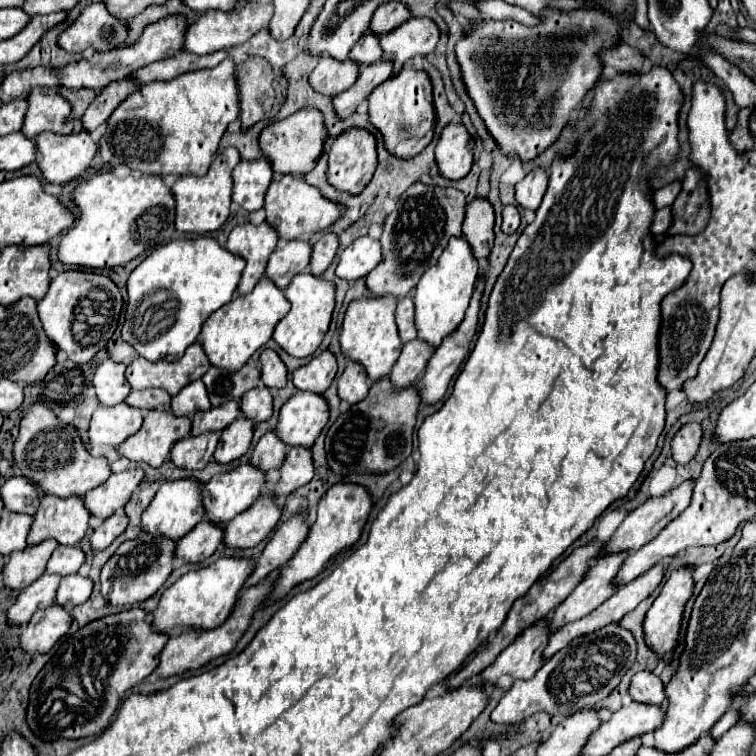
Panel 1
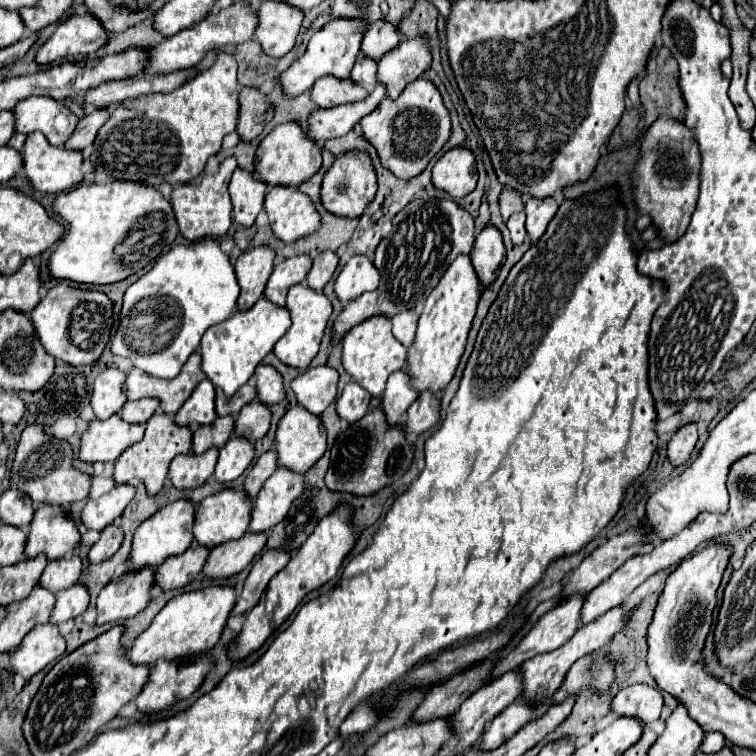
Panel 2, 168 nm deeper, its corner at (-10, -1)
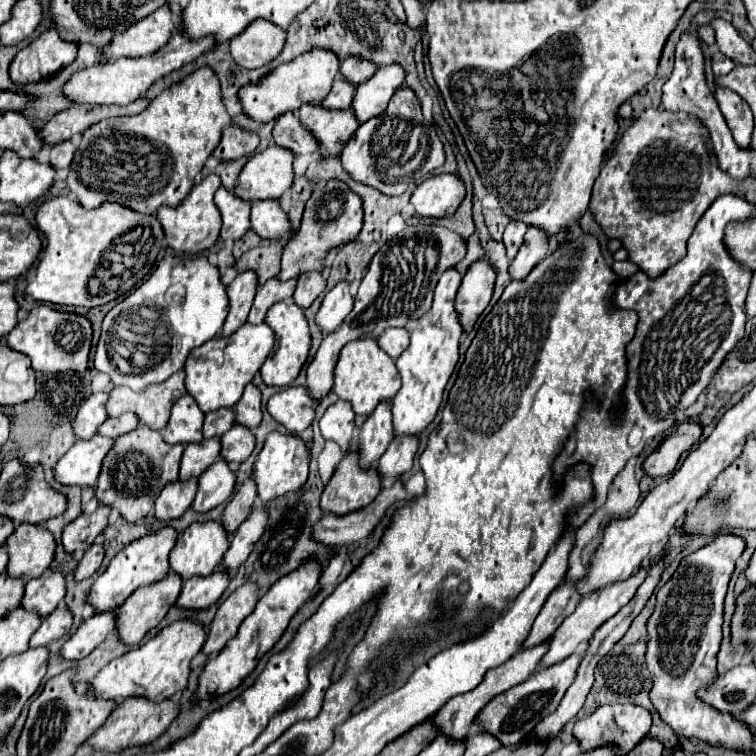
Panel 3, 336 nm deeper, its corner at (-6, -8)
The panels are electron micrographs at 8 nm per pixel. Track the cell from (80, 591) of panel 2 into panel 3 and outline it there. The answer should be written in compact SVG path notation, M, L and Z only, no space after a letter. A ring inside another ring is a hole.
M59 605L47 619L43 619L39 629L31 637L29 647L45 647L53 639L63 637L71 629L71 623L73 623L73 615L67 611L65 605Z

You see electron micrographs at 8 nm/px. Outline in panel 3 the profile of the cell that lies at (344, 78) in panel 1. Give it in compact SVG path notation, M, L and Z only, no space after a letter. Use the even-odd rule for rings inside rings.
M303 105L299 109L299 121L319 143L319 153L323 157L339 155L339 143L349 141L353 131L359 127L351 109L329 111L321 105Z

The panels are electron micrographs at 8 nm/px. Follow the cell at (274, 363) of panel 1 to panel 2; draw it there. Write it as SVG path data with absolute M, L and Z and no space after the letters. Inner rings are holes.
M257 366L257 398L263 404L277 404L285 398L285 386L283 386L283 376L277 368L273 366Z

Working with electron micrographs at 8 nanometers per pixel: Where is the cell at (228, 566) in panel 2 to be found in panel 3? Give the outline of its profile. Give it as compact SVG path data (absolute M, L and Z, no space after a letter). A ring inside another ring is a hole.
M223 569L211 573L209 577L187 579L183 581L183 587L175 605L187 611L209 609L213 603L217 603L217 599L221 597L227 585L229 585L229 575Z

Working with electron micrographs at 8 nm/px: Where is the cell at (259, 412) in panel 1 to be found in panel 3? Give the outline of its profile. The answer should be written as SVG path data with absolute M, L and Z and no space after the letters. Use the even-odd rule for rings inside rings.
M233 425L223 437L221 437L221 453L219 457L227 463L241 463L245 461L255 447L255 437L247 427Z

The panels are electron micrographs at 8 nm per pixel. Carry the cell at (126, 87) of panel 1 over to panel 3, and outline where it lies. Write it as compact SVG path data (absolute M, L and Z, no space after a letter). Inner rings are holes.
M71 141L59 143L59 145L51 147L51 155L49 155L51 167L55 167L55 169L69 167L69 163L71 163L71 159L73 159L73 153L75 153L75 147L73 147Z

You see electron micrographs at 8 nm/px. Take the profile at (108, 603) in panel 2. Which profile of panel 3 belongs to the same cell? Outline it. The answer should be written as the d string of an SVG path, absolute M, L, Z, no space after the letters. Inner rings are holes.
M113 611L93 615L91 619L83 621L81 627L67 639L67 643L61 647L59 655L67 661L79 661L79 659L87 657L113 631L115 631L115 613Z

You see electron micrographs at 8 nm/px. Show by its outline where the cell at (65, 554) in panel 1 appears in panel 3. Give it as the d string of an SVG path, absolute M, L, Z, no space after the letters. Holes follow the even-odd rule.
M47 571L37 579L29 579L25 583L23 609L37 613L45 619L49 613L57 609L57 605L65 597L65 575L59 571Z

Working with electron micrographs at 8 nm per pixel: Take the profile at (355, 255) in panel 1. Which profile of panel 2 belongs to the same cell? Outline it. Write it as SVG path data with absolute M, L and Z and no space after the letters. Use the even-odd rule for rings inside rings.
M359 254L359 256L353 256L343 266L335 282L335 292L341 302L347 302L351 298L361 296L367 290L373 290L375 286L379 286L379 270L375 268L373 260Z

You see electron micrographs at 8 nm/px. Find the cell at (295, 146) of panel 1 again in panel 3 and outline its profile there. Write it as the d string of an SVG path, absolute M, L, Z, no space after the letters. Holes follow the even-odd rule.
M269 145L265 151L253 155L237 177L237 185L233 189L235 197L243 201L259 201L259 199L279 199L293 183L293 153L283 147Z

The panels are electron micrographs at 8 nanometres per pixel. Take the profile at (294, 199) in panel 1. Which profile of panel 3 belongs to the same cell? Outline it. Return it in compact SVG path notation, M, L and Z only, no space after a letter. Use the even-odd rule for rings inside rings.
M269 199L251 203L251 231L255 231L261 239L281 237L289 229L291 229L289 217L281 211L277 201Z

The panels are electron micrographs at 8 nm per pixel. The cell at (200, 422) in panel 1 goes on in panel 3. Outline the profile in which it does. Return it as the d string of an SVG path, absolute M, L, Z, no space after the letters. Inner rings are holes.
M219 437L187 445L181 459L179 479L187 481L191 477L199 477L211 463L217 461L217 457L219 457Z

